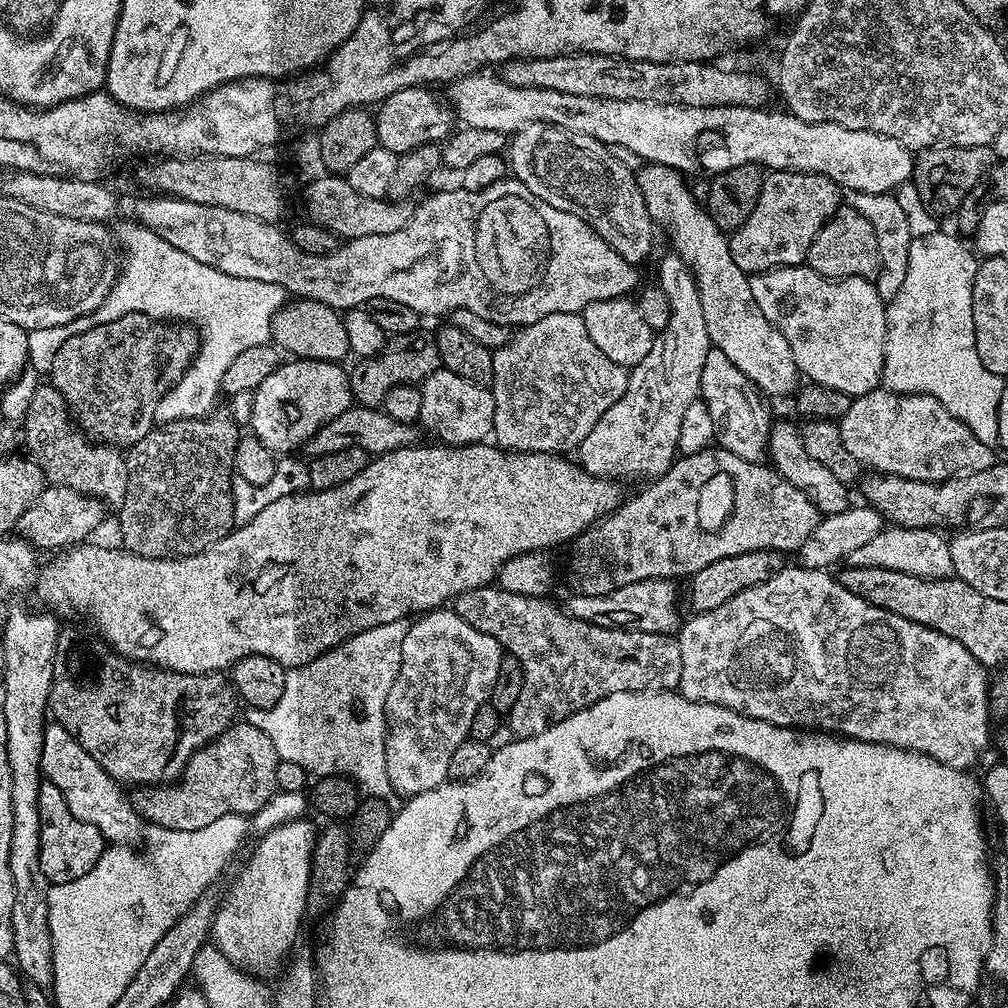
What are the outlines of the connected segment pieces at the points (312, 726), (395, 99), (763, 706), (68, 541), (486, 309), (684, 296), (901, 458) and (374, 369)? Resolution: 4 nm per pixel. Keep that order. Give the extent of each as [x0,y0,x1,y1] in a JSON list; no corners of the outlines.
[[247,621,409,800],[374,86,454,154],[678,566,990,769],[15,484,106,550],[120,178,641,326],[576,252,711,480],[839,390,997,480],[347,331,441,409]]

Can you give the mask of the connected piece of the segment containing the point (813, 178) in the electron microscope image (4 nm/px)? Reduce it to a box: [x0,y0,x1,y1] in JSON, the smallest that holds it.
[728,171,842,274]

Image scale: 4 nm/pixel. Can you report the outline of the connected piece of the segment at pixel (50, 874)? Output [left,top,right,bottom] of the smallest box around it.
[38,782,106,885]

